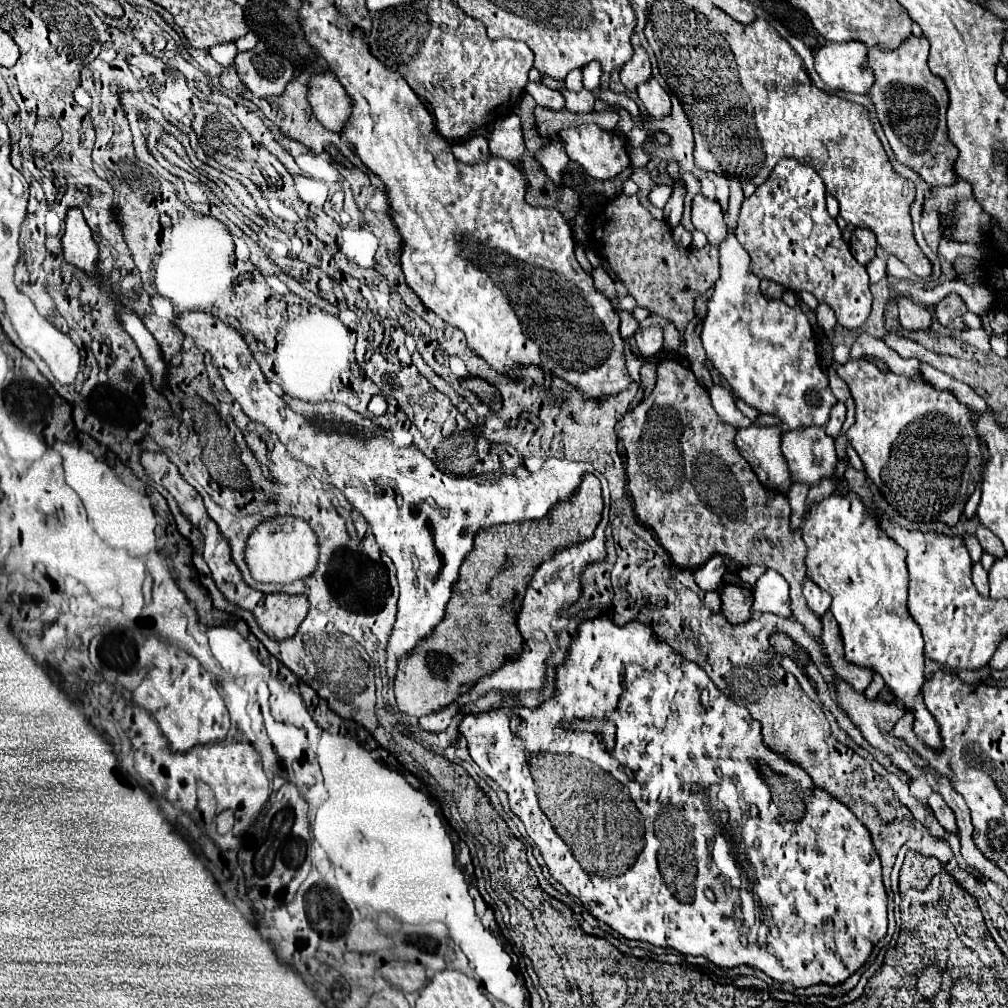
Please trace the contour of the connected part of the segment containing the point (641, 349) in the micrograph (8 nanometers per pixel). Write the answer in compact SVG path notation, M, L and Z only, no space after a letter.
M648 326L648 328L640 328L634 334L634 342L636 342L636 352L642 358L650 358L654 354L660 352L662 348L662 328L660 326Z

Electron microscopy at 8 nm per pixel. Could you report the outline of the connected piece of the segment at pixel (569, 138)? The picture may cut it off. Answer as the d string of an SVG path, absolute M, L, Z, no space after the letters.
M584 124L578 128L562 130L562 144L564 144L564 152L568 154L570 160L578 162L588 175L599 180L615 178L630 164L628 154L626 154L626 142L612 132L602 132L594 124L588 124L588 126Z

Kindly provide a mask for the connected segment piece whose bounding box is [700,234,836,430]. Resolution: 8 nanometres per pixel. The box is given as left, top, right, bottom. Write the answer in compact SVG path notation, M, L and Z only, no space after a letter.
M728 234L726 244L720 246L722 276L714 286L714 294L708 300L708 312L702 322L702 344L710 364L726 378L734 396L744 400L748 406L758 408L762 414L778 416L790 430L806 426L824 426L828 422L830 408L836 398L828 386L828 376L822 372L816 356L816 340L812 326L800 306L790 308L782 300L766 298L760 290L760 278L750 270L750 256Z

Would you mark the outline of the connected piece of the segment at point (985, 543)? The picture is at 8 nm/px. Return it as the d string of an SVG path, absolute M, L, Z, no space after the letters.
M980 524L980 526L976 528L976 538L978 538L978 542L982 544L982 548L984 548L986 552L990 552L994 558L1002 558L1002 556L1006 554L1002 542L1000 542L984 524Z

